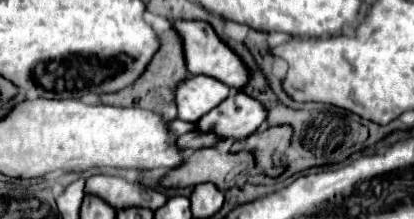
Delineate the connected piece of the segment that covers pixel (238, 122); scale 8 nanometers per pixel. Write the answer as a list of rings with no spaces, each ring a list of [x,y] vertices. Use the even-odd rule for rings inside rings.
[[[235,91],[219,107],[199,119],[197,127],[201,127],[201,131],[215,131],[219,137],[243,139],[255,133],[263,121],[267,121],[267,107],[255,97]]]

